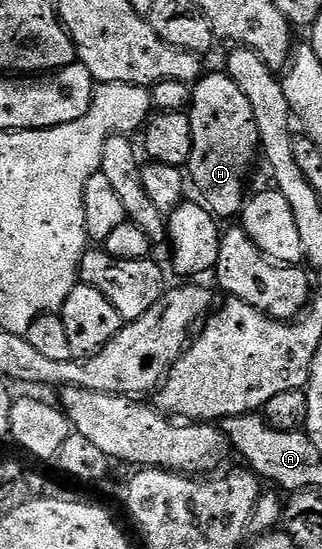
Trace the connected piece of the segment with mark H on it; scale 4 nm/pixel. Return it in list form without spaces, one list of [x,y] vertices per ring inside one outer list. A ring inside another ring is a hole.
[[[225,72],[204,73],[191,91],[189,107],[193,148],[185,167],[190,185],[200,194],[202,205],[206,206],[216,219],[238,219],[247,203],[247,177],[260,157],[257,120],[253,117],[253,104],[233,84]],[[191,173],[191,174],[190,174]]]

